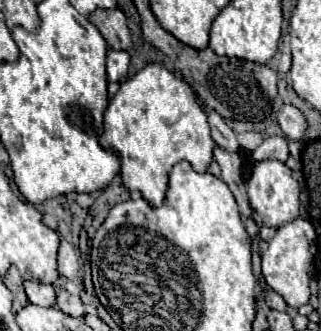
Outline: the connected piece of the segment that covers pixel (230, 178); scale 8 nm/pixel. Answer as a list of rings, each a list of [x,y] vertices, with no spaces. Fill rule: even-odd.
[[[216,147],[216,149],[214,149],[214,159],[216,159],[218,165],[222,167],[222,181],[224,181],[224,183],[230,187],[230,191],[234,193],[242,215],[244,215],[246,219],[252,219],[250,201],[248,201],[248,195],[246,195],[244,181],[242,181],[242,177],[240,177],[242,161],[240,161],[238,153],[226,153],[224,149]]]

